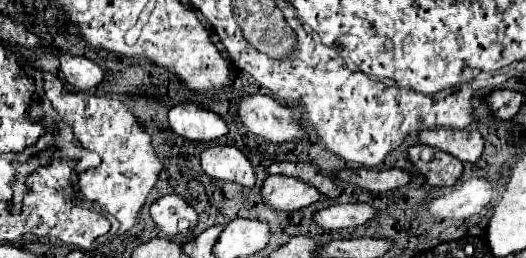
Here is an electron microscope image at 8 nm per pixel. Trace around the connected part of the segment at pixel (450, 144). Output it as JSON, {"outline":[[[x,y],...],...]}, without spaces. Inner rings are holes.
{"outline":[[[423,130],[419,132],[419,142],[427,146],[435,146],[439,150],[447,150],[455,154],[461,162],[477,162],[483,154],[485,140],[477,130]]]}

